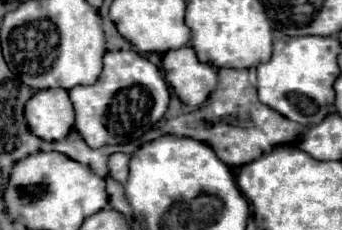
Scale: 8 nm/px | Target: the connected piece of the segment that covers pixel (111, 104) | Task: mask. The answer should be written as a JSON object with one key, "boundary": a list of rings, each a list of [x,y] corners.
{"boundary":[[[107,51],[103,63],[103,73],[93,85],[73,87],[69,91],[75,109],[75,129],[93,149],[119,145],[129,139],[135,141],[165,115],[169,105],[169,89],[163,75],[137,51]]]}

